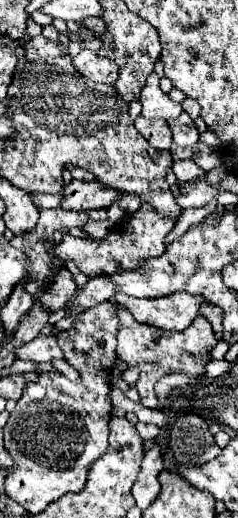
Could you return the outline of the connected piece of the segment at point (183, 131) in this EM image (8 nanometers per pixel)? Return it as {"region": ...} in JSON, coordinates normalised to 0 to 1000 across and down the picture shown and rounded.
{"region":[[[765,216],[739,232],[706,232],[706,243],[723,251],[723,270],[748,282],[773,282],[782,286],[782,282],[807,282],[807,278],[832,274],[832,263],[840,259],[832,259],[807,228],[782,216]]]}

